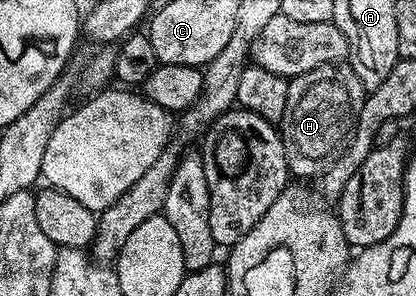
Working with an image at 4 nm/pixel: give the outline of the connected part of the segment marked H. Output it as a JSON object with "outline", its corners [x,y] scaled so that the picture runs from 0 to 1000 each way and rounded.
{"outline":[[[817,213],[752,226],[752,240],[733,240],[733,253],[697,264],[690,291],[695,294],[695,338],[685,348],[685,389],[666,422],[685,497],[690,581],[709,605],[757,595],[764,601],[786,581],[786,568],[808,544],[853,456],[853,432],[863,426],[863,392],[877,324],[873,284],[868,267],[858,267],[858,253],[839,213]]]}

